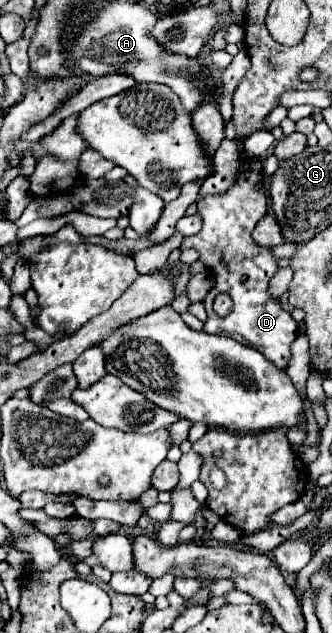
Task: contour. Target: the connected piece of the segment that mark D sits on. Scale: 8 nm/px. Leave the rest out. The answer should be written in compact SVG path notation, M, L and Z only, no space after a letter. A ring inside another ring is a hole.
M244 158L236 172L234 184L222 194L208 194L196 202L198 216L202 218L202 230L196 236L186 236L180 250L196 250L198 260L208 268L214 278L214 286L210 294L206 294L204 306L208 312L208 320L204 322L204 332L212 334L218 332L222 336L230 336L236 342L256 348L262 352L270 362L286 368L290 360L290 344L296 338L296 322L282 308L282 304L270 296L268 284L270 278L278 272L278 258L272 254L270 248L258 246L252 240L252 230L260 218L264 218L268 204L266 204L266 188L262 176L262 164L258 160ZM218 252L218 262L210 266L210 254ZM246 274L248 280L240 282L240 276ZM218 292L228 292L234 300L234 308L230 316L220 318L212 310L212 302Z

